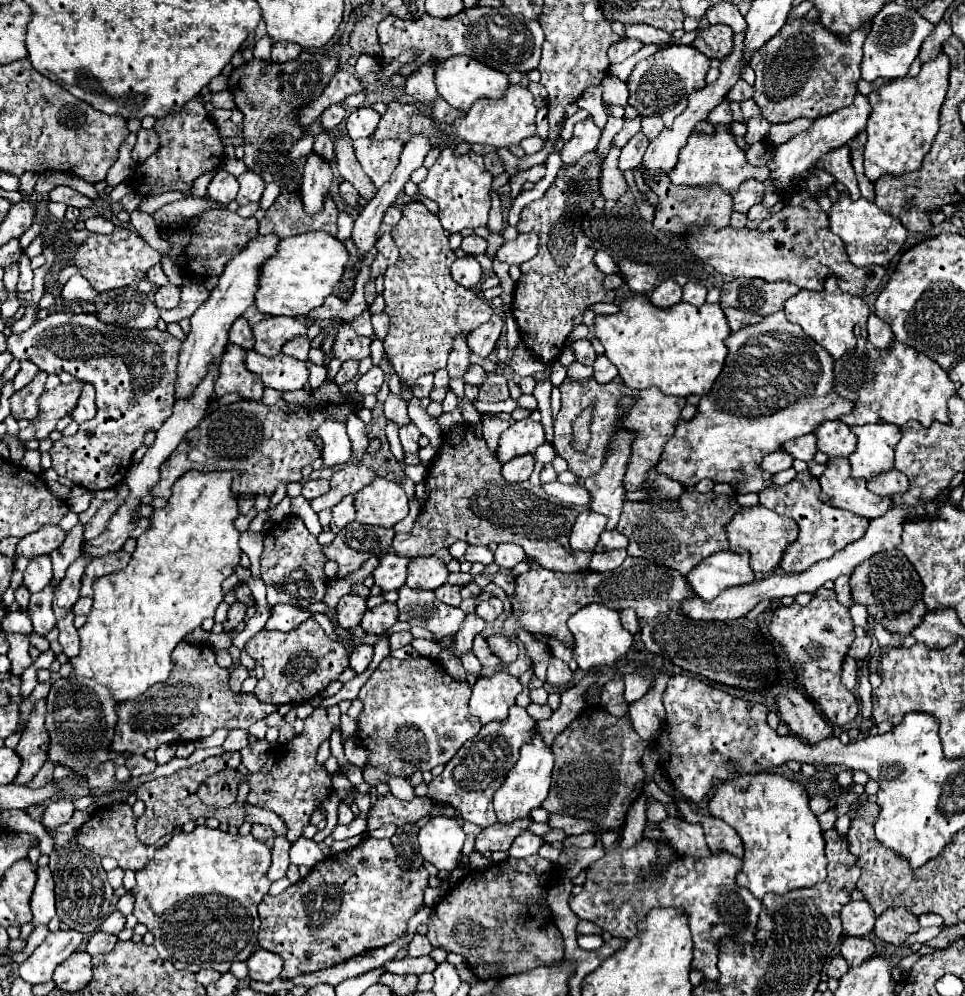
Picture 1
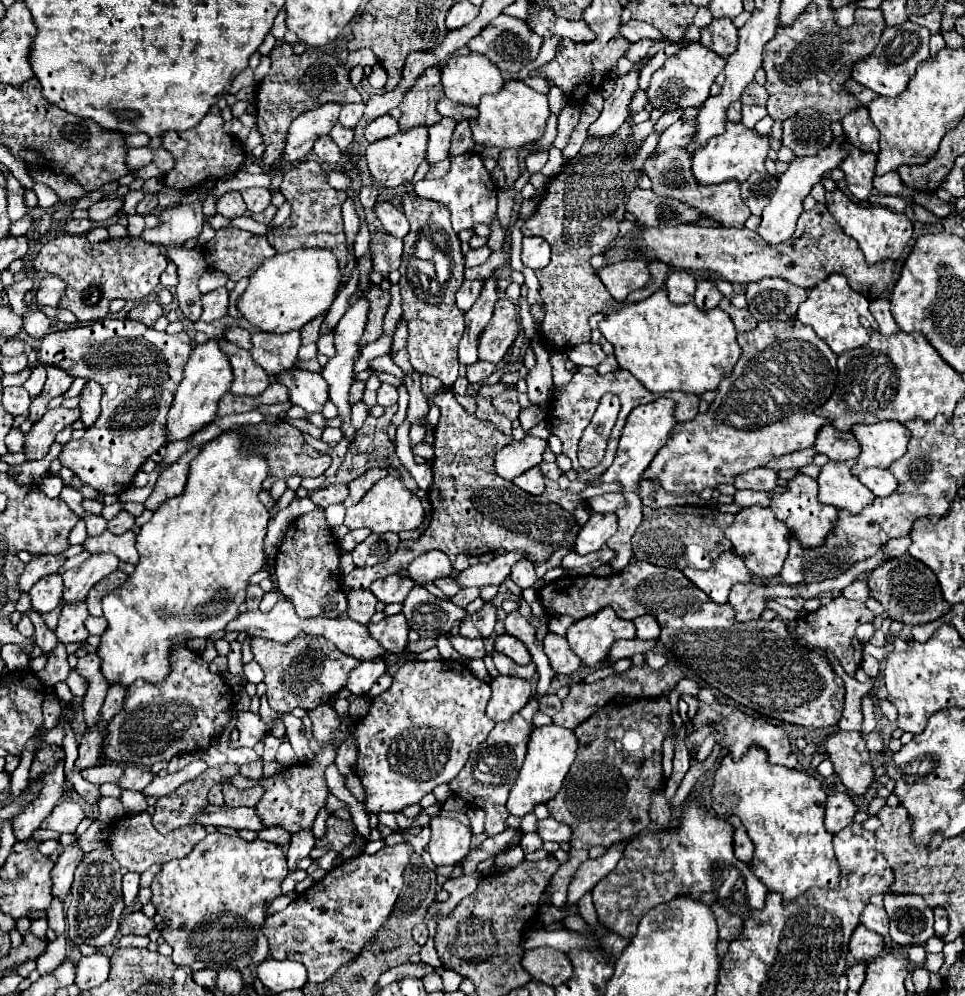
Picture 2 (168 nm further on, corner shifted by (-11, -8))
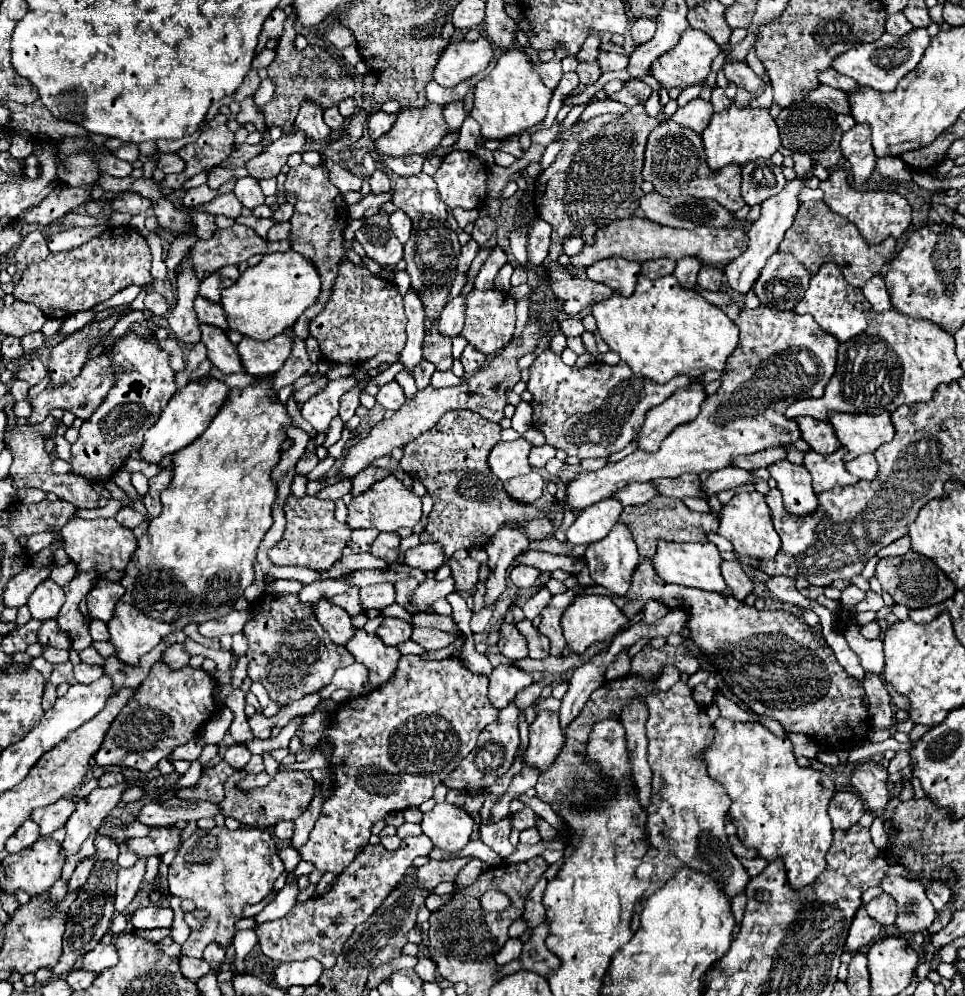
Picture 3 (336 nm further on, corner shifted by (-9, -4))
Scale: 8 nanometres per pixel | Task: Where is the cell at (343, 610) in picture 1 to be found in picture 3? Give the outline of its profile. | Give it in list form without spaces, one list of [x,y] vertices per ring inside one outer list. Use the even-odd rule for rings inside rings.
[[[350,586],[350,590],[346,590],[340,596],[334,596],[334,602],[338,602],[338,606],[342,606],[350,616],[358,616],[364,614],[364,606],[360,600],[360,588]]]

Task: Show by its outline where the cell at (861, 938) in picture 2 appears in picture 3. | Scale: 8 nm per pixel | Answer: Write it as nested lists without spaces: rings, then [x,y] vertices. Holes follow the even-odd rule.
[[[862,908],[856,912],[854,916],[854,922],[850,926],[850,932],[848,932],[848,940],[846,940],[846,946],[850,952],[858,952],[858,950],[864,950],[866,946],[870,946],[880,934],[880,924],[874,922]]]

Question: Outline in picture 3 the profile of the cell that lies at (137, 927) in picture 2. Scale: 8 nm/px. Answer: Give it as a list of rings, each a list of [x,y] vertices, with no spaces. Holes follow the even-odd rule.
[[[162,906],[138,908],[130,918],[130,926],[132,928],[170,928],[172,916],[174,916],[172,910]]]

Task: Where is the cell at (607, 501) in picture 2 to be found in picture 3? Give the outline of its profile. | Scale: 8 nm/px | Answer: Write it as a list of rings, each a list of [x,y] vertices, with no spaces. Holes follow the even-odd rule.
[[[634,482],[618,490],[612,498],[616,498],[622,506],[634,506],[640,502],[648,502],[656,496],[656,488],[650,482]]]

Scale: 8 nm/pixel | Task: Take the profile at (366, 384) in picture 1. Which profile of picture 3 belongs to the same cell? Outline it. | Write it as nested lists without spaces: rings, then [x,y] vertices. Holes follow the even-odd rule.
[[[388,382],[380,388],[380,392],[376,394],[376,400],[386,410],[398,410],[406,402],[406,396],[404,396],[402,388],[398,386],[398,382]]]

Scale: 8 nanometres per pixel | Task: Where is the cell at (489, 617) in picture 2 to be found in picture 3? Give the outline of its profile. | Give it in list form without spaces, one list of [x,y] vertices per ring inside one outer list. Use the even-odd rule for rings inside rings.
[[[502,528],[502,530],[498,530],[498,534],[494,534],[494,538],[490,538],[490,542],[486,544],[486,552],[488,552],[488,566],[490,566],[492,574],[486,582],[488,590],[484,594],[484,606],[496,604],[500,594],[506,590],[504,576],[506,576],[508,566],[514,562],[514,558],[522,550],[528,550],[528,548],[530,548],[530,542],[528,542],[526,534],[520,530]]]

